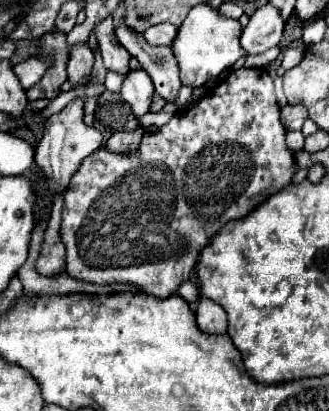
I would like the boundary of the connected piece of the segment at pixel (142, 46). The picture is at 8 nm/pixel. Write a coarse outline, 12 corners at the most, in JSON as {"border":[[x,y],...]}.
{"border":[[127,25],[115,33],[139,61],[165,101],[175,101],[181,81],[173,49],[149,45]]}

